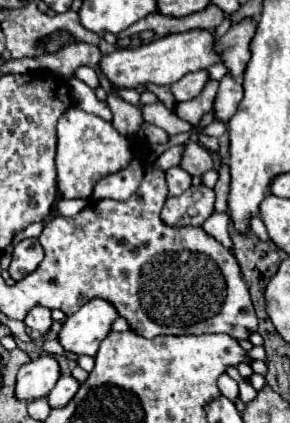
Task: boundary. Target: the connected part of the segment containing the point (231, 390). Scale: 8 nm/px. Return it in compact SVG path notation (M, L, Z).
M223 373L223 375L219 377L219 389L221 389L221 393L223 393L229 401L237 403L237 399L239 399L239 387L237 387L237 383L235 383L227 373Z

